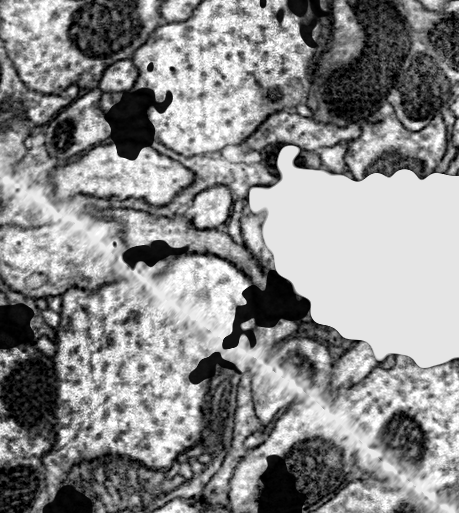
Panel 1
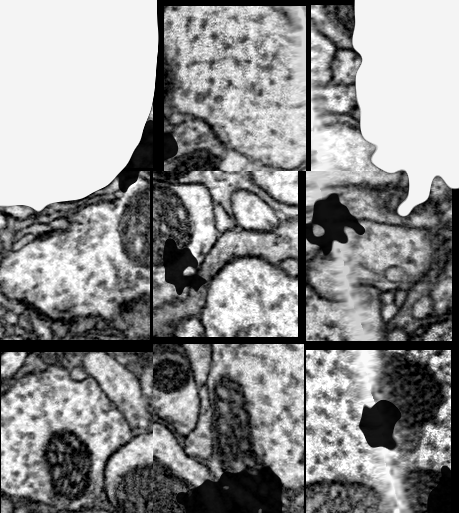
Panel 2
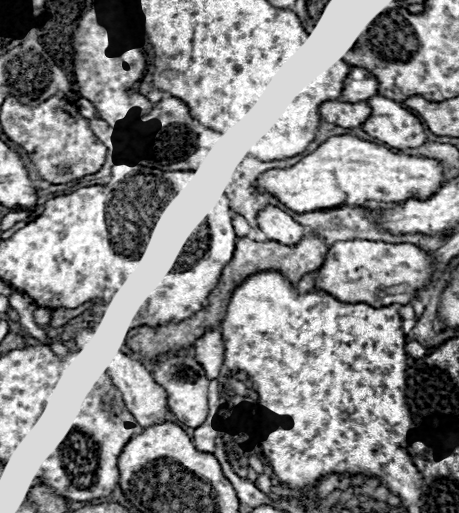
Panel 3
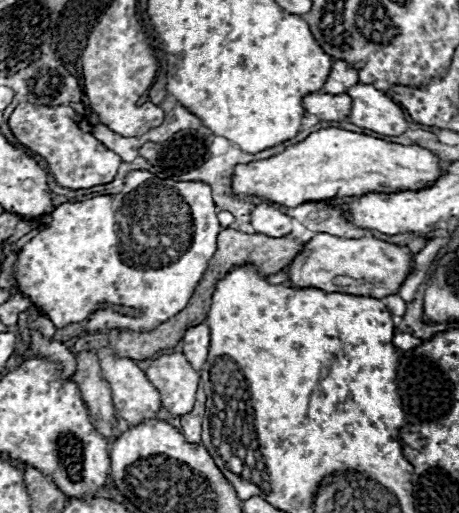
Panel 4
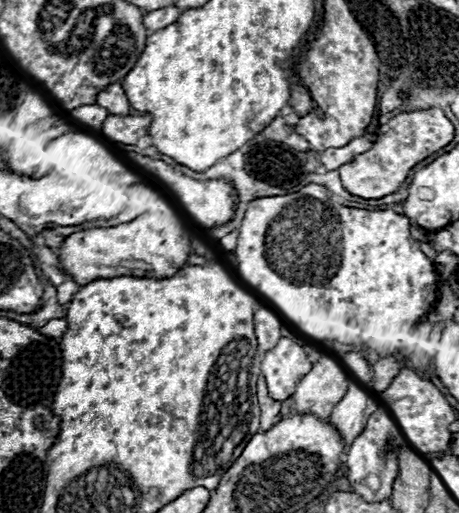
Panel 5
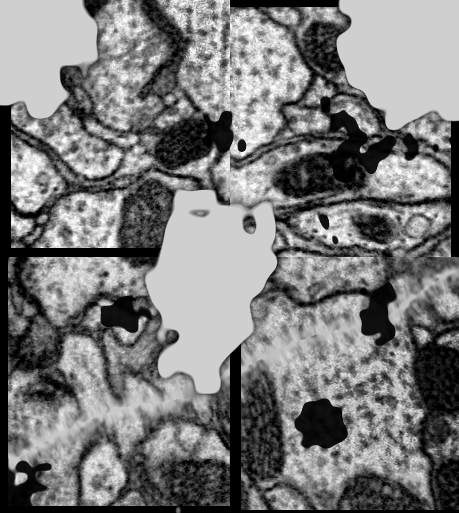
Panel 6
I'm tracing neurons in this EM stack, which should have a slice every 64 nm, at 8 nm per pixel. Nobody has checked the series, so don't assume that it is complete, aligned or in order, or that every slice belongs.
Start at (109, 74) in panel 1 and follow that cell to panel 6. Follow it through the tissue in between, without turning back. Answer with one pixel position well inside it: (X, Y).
(322, 91)

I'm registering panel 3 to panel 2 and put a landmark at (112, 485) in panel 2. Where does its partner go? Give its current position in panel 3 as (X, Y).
(123, 475)

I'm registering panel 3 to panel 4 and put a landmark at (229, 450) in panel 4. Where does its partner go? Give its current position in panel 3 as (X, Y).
(236, 455)

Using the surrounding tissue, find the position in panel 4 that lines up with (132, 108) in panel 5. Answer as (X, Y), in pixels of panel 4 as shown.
(320, 90)

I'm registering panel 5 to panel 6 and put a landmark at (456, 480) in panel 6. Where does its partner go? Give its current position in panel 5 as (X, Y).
(21, 473)

